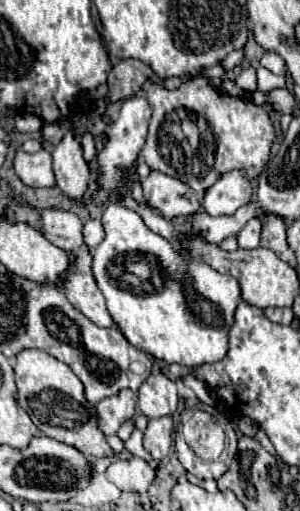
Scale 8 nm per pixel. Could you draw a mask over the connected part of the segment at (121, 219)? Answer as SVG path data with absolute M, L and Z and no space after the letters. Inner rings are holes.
M117 203L107 205L107 209L103 211L101 217L103 229L105 229L105 239L97 245L97 249L93 251L93 275L95 281L99 285L99 289L103 291L105 299L107 299L107 309L111 313L111 317L115 319L115 323L119 325L119 329L123 331L125 339L141 349L147 351L149 355L163 359L167 363L179 363L179 365L187 365L187 367L201 367L205 363L217 363L225 357L227 349L229 349L229 331L235 325L235 309L241 301L241 287L239 281L233 275L223 275L219 271L215 271L211 265L205 265L201 261L195 261L193 257L185 257L179 251L173 249L173 245L163 239L161 235L149 231L145 227L145 223L141 221L141 217ZM123 253L153 253L157 255L161 269L165 273L165 287L159 293L151 293L151 295L141 295L135 293L135 287L131 283L127 283L125 275L125 267L123 267ZM183 279L191 279L195 281L195 295L187 297L183 293Z

